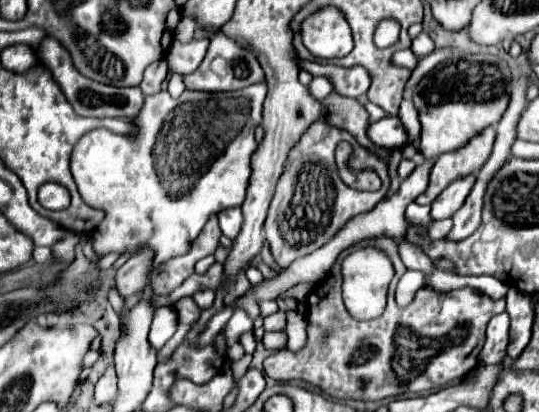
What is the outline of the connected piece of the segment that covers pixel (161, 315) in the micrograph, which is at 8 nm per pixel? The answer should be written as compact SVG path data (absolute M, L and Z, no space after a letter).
M160 307L154 315L152 329L150 329L150 345L154 345L158 351L164 347L164 343L174 335L178 323L178 313L174 307Z

